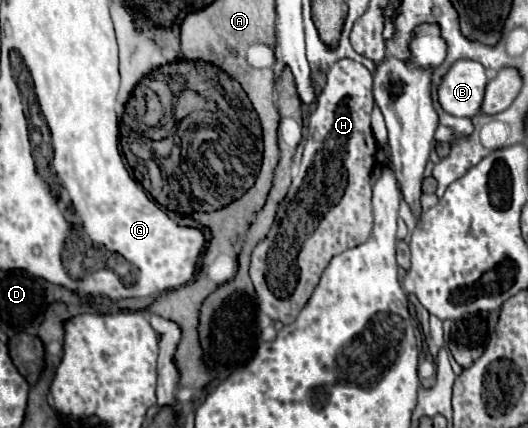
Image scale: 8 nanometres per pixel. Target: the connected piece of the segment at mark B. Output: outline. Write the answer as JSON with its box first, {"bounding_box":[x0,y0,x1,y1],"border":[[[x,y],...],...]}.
{"bounding_box":[439,61,489,117],"border":[[[457,61],[439,85],[439,103],[455,117],[475,117],[481,113],[487,83],[489,73],[481,63]]]}

